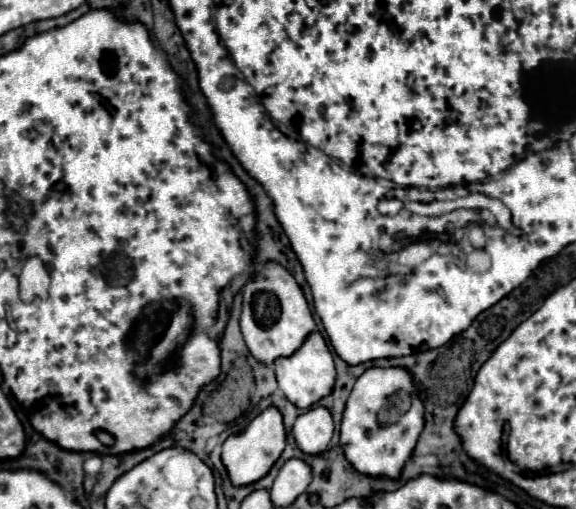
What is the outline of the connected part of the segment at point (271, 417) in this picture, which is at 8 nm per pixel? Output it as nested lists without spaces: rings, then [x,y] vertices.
[[[267,407],[263,413],[259,413],[249,425],[247,429],[243,429],[241,433],[233,433],[231,437],[227,437],[227,441],[223,443],[223,465],[227,467],[229,479],[233,485],[241,487],[241,485],[249,485],[259,481],[261,477],[267,475],[267,471],[275,465],[275,461],[279,459],[279,455],[285,449],[285,425],[283,425],[283,415],[277,407]]]

